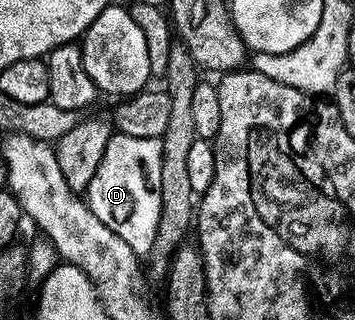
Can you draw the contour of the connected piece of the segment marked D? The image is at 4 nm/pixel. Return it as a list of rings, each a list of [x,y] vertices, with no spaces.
[[[115,133],[105,149],[105,161],[101,161],[101,169],[97,169],[97,177],[91,182],[89,206],[92,213],[101,217],[101,221],[136,253],[150,252],[159,232],[163,212],[163,195],[159,191],[162,164],[160,140],[134,139]]]

